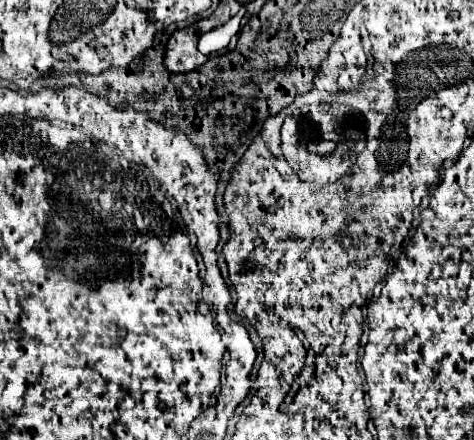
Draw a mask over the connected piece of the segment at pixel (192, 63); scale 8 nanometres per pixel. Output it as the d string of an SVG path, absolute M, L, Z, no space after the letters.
M213 17L211 19L201 19L199 23L185 27L185 29L177 29L169 43L167 43L167 53L165 53L165 65L169 71L173 73L183 73L183 71L193 71L199 65L203 65L207 61L207 57L203 53L199 53L197 49L197 41L199 37L213 29Z

